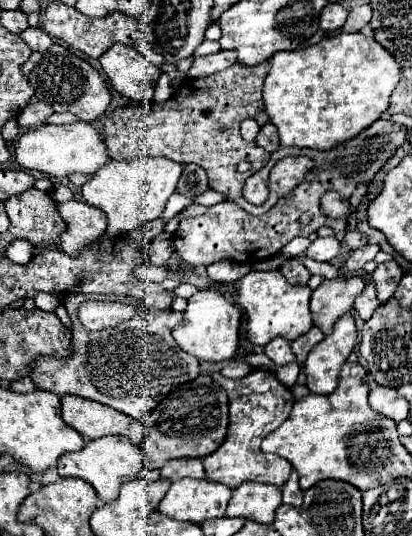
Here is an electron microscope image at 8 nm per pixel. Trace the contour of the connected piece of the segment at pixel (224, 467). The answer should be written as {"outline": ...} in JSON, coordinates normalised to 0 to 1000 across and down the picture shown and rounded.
{"outline":[[[614,688],[604,700],[585,707],[551,707],[536,696],[517,696],[517,711],[551,729],[561,774],[551,815],[536,826],[536,834],[488,856],[502,879],[502,894],[546,901],[561,912],[590,897],[629,897],[682,909],[701,894],[706,864],[672,849],[638,845],[629,830],[643,812],[653,812],[701,778],[706,759],[716,752],[706,726],[692,722],[653,688]]]}

